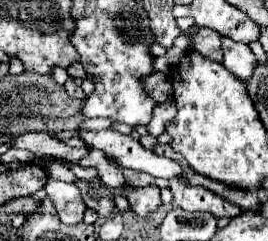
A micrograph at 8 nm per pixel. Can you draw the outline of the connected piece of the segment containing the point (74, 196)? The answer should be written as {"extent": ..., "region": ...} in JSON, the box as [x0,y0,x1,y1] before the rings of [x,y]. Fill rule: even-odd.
{"extent":[45,179,85,225],"region":[[[49,179],[45,185],[45,191],[47,191],[47,197],[53,201],[57,215],[63,223],[77,225],[83,221],[85,203],[75,183],[63,183],[63,181]]]}

